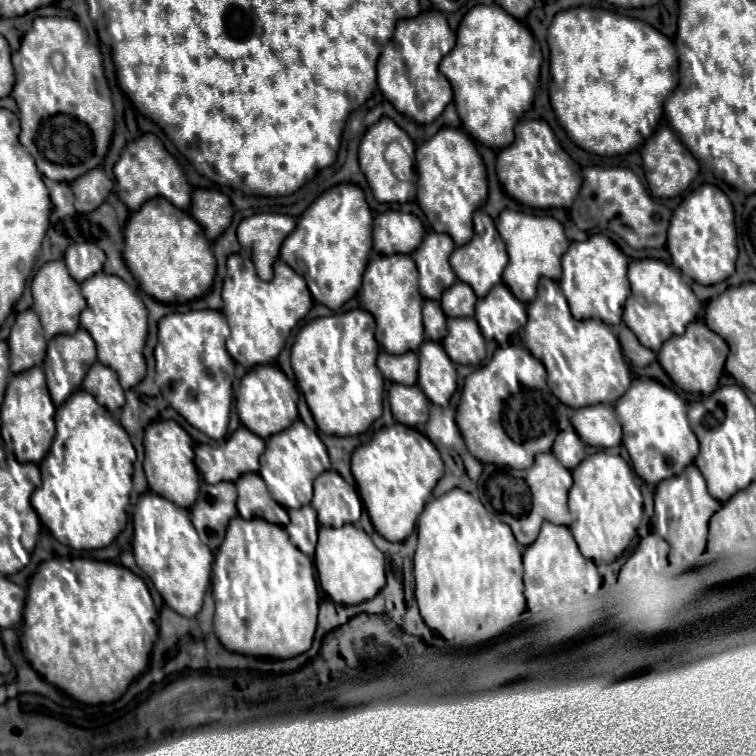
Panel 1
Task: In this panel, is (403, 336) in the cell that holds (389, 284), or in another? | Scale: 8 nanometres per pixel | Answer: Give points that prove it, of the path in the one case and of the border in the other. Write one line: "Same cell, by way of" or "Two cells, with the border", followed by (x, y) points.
Same cell, by way of (398, 306)

